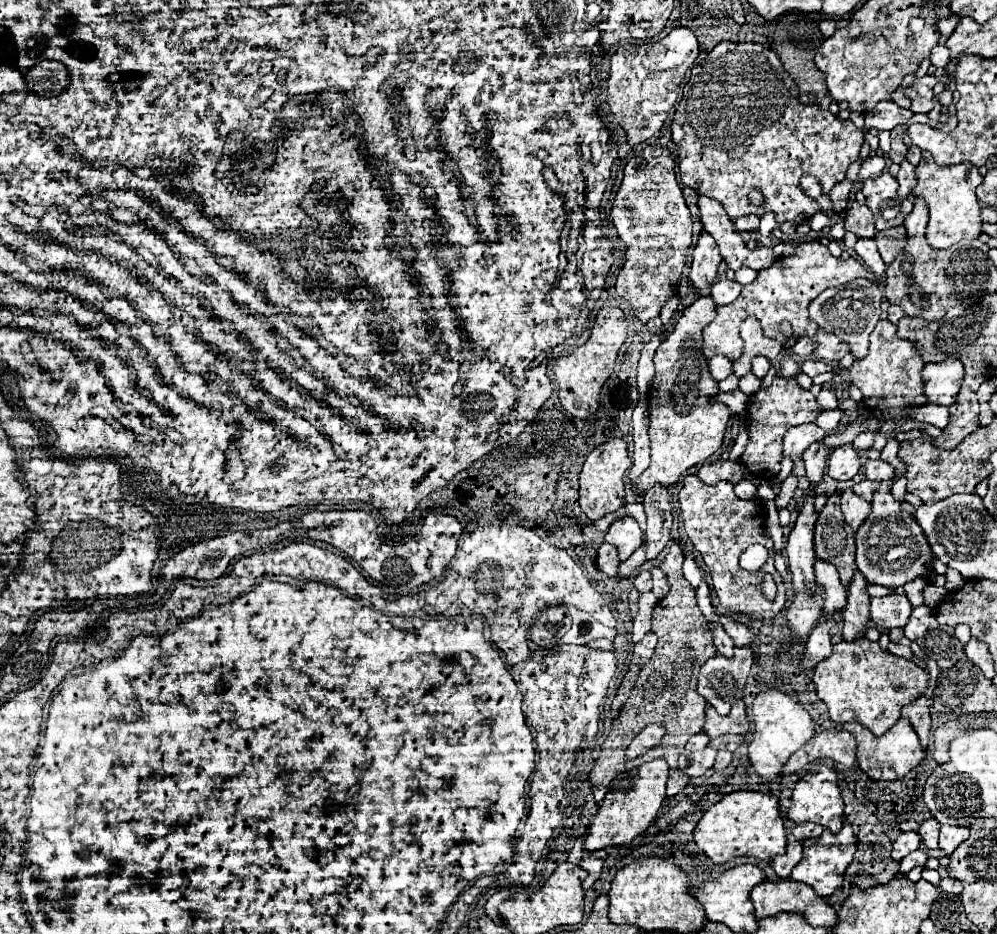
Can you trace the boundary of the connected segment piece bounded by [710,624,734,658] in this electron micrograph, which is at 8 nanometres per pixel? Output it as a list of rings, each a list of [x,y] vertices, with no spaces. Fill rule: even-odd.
[[[710,624],[710,630],[712,630],[712,636],[714,636],[714,644],[718,648],[718,654],[724,654],[728,658],[734,656],[734,642],[724,632],[724,628],[720,624]]]

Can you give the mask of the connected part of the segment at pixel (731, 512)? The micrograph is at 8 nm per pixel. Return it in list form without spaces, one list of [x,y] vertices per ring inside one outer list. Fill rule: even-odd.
[[[692,474],[692,476],[686,476],[682,482],[680,508],[682,508],[682,516],[684,516],[684,524],[686,524],[686,534],[692,540],[692,544],[696,546],[696,550],[702,554],[702,558],[712,574],[712,586],[718,594],[720,604],[724,608],[732,608],[732,610],[740,612],[742,616],[758,618],[762,622],[772,622],[772,618],[784,610],[784,602],[786,602],[784,582],[782,582],[782,576],[774,568],[772,556],[766,560],[766,564],[758,572],[742,570],[738,564],[740,554],[750,544],[758,542],[758,544],[764,544],[768,550],[774,548],[772,540],[762,534],[762,526],[766,520],[766,512],[764,512],[762,502],[740,500],[734,494],[730,482],[722,480],[714,486],[708,486],[696,474]],[[764,574],[772,574],[772,578],[778,586],[774,600],[768,600],[762,594],[760,584],[762,584]]]

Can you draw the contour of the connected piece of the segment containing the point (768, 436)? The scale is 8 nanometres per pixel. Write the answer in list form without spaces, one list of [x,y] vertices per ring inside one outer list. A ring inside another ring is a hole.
[[[776,376],[774,382],[768,388],[758,390],[756,394],[750,396],[746,404],[746,426],[748,426],[748,446],[742,454],[742,464],[758,478],[770,480],[776,478],[780,472],[780,462],[782,462],[782,438],[788,432],[788,428],[806,424],[806,422],[816,422],[818,414],[822,408],[818,406],[814,394],[810,390],[804,390],[798,386],[796,378],[782,378]]]

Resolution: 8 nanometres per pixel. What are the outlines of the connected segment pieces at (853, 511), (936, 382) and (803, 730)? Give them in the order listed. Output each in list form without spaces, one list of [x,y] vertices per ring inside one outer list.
[[[850,488],[844,490],[840,496],[842,496],[842,512],[846,518],[846,524],[850,524],[856,530],[868,518],[872,506],[870,506],[870,502],[856,496]]]
[[[944,360],[924,366],[924,394],[930,402],[950,406],[954,404],[962,386],[964,368],[960,360]]]
[[[766,690],[766,692],[758,694],[754,700],[754,706],[752,706],[752,714],[754,714],[756,728],[754,728],[754,740],[748,746],[748,756],[750,756],[754,770],[764,780],[770,782],[770,780],[782,776],[784,764],[788,762],[788,758],[816,734],[816,726],[814,726],[810,714],[802,708],[802,704],[798,704],[788,694],[782,694],[778,690]]]

